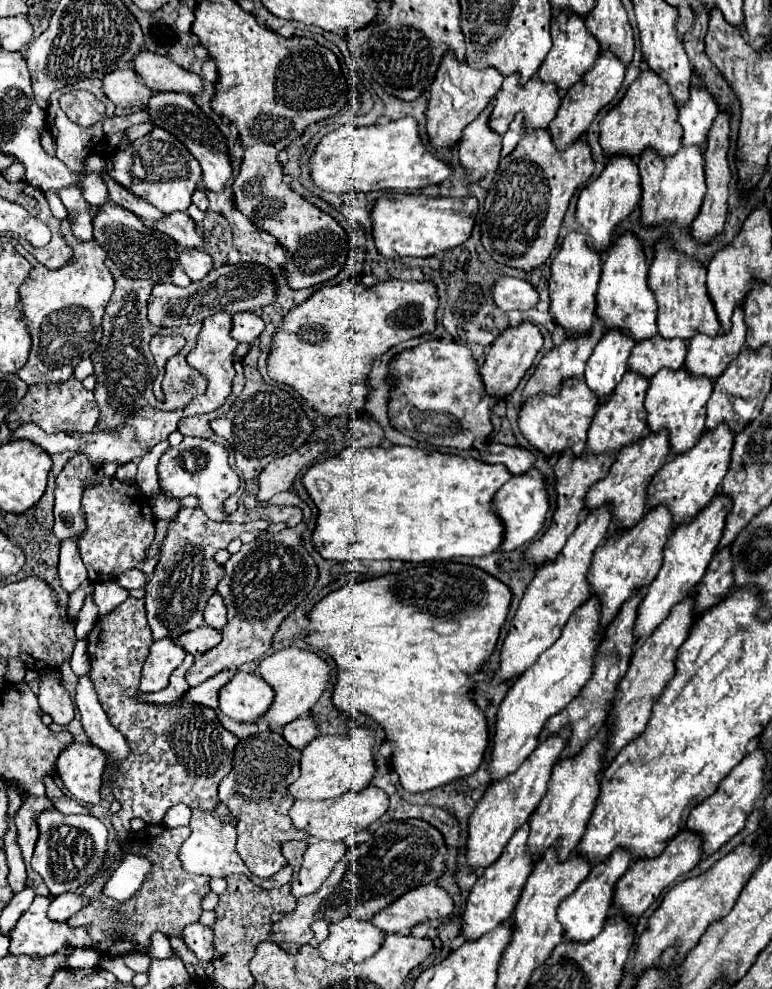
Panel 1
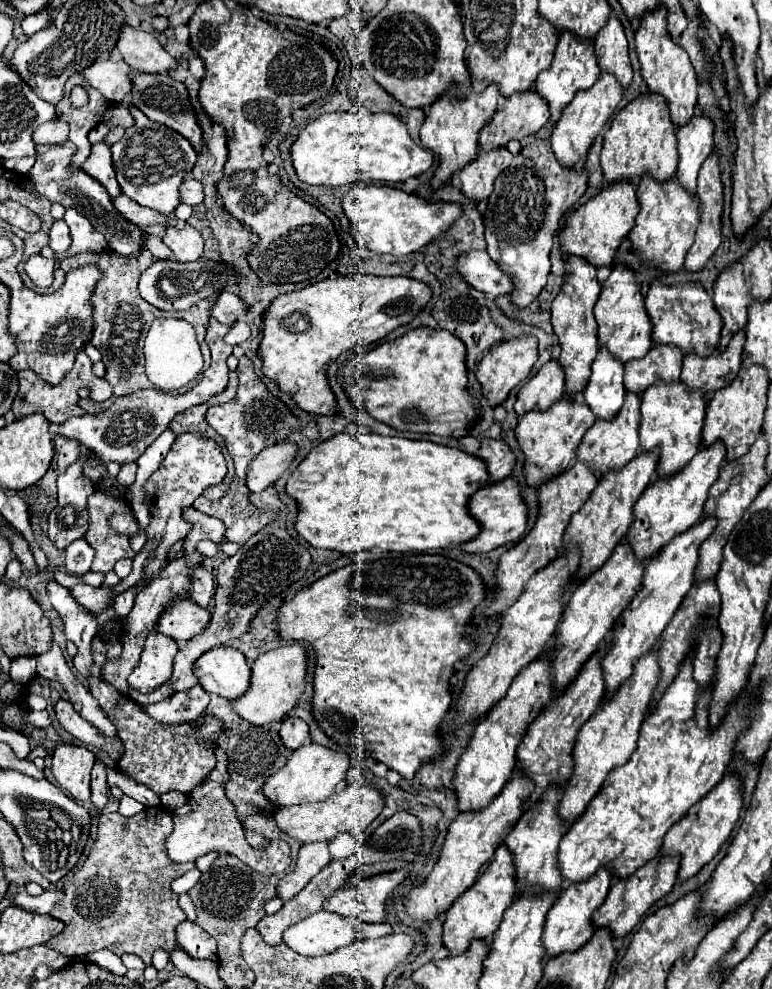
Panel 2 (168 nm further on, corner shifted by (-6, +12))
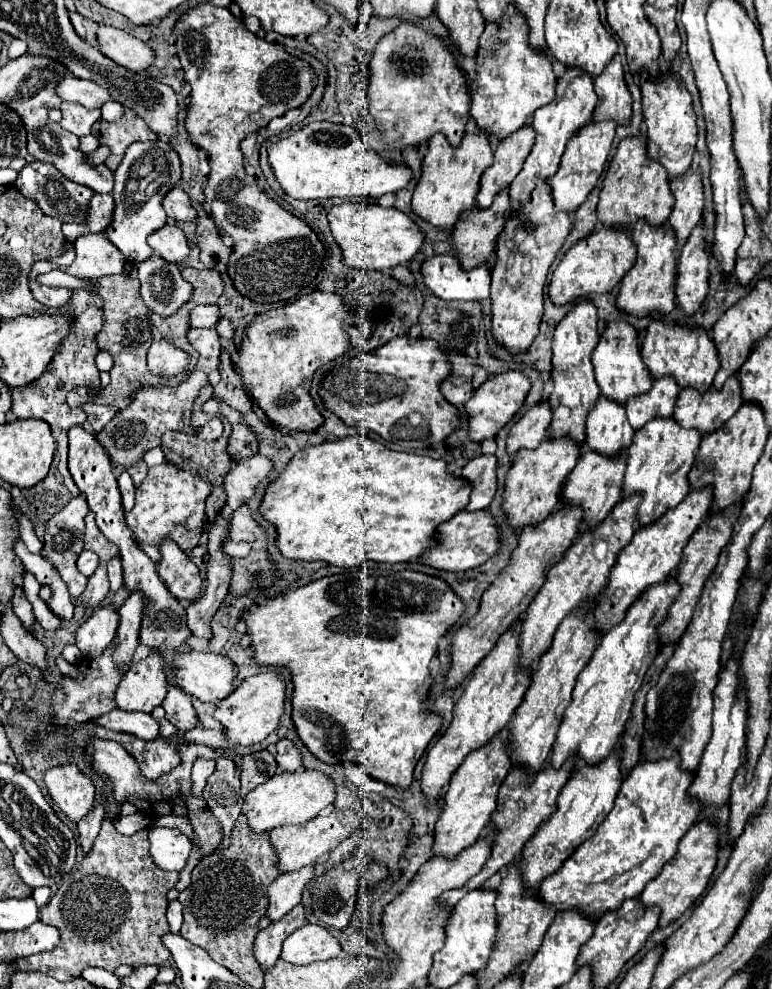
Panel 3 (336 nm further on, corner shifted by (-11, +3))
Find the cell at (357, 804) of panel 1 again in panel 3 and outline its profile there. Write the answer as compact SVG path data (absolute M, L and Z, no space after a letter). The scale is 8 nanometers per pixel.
M344 809L344 811L332 811L332 813L318 815L318 817L314 817L312 821L308 821L304 825L288 825L288 827L278 827L278 829L268 831L270 845L278 855L278 871L280 873L290 873L294 869L314 865L314 861L320 855L330 853L346 837L350 837L352 831L360 827L360 823L362 823L360 817L352 809Z

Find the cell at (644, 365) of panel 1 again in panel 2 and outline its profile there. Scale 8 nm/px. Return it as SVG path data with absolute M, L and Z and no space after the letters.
M655 344L641 360L629 360L625 364L625 388L631 392L645 392L657 380L679 380L683 354L671 344Z

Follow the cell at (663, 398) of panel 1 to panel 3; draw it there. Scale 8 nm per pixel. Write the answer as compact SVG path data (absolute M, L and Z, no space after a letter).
M652 419L636 431L634 441L628 447L628 469L624 473L622 497L642 497L636 511L638 525L652 525L656 517L662 517L686 497L690 491L688 473L692 469L698 445L700 433L696 429L682 429L674 419Z

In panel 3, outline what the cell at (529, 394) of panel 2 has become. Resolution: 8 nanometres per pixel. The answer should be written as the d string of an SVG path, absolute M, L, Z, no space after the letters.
M546 401L530 407L526 415L512 427L506 439L506 451L512 457L520 449L536 449L548 435L552 411Z

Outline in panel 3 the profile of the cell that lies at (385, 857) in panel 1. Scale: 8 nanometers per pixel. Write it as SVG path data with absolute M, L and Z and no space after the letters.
M296 905L280 921L270 923L266 929L262 929L256 935L256 941L254 941L254 959L260 965L260 969L266 971L266 969L270 969L278 961L284 937L288 937L294 929L298 929L304 923L306 923L304 907Z

